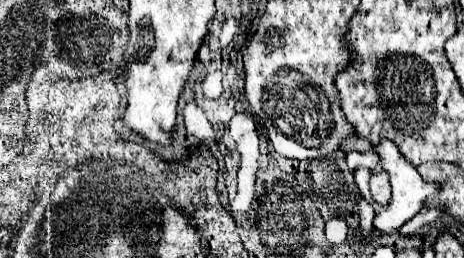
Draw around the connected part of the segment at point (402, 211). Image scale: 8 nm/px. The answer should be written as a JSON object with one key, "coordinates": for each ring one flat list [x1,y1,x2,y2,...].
{"coordinates":[[380,138,380,142,374,144,372,148,374,148,374,152,380,158,382,170,388,172,390,186,392,186,392,196,390,196,388,206,380,206,380,204,374,202,374,212,376,212,374,228,380,230,380,232,394,232,404,222,408,222,408,218,412,218,414,214,420,212,420,206,422,206,424,198,430,198,436,192,436,186,434,184,426,184,422,180,422,176,418,174,418,170,400,154,400,150,396,148,396,144,392,144,388,138]]}

